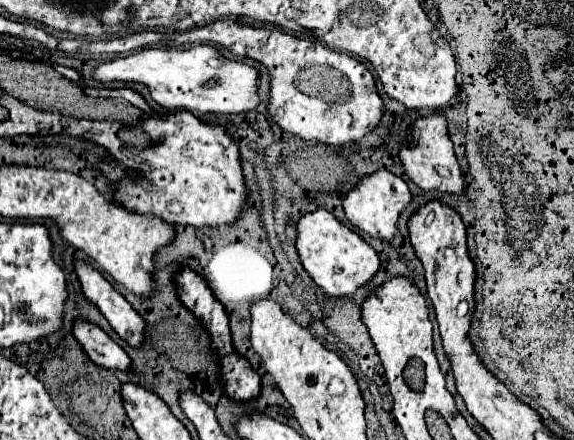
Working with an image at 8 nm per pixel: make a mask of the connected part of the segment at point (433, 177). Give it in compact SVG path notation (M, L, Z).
M440 114L426 116L416 120L412 126L412 142L402 150L402 164L406 176L420 188L420 190L440 190L454 196L464 196L464 176L458 164L458 158L452 148L452 140L448 136L446 118Z

